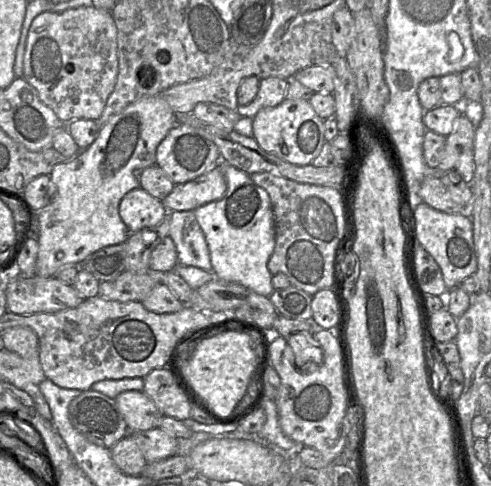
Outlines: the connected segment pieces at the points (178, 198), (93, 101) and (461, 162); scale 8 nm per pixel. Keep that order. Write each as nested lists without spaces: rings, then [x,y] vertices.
[[[216,166],[193,180],[174,185],[161,201],[168,212],[194,211],[204,204],[221,199],[226,188],[225,178]]]
[[[78,7],[63,12],[43,12],[36,16],[26,41],[23,78],[37,91],[43,104],[49,107],[63,124],[75,119],[98,120],[118,75],[117,29],[111,11]]]
[[[460,114],[455,120],[453,131],[446,137],[443,159],[438,171],[456,170],[466,183],[474,177],[474,138],[475,128],[466,117]]]

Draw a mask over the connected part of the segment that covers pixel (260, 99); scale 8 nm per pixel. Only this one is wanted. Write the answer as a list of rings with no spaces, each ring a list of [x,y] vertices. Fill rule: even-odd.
[[[284,78],[260,79],[255,98],[247,105],[238,105],[237,113],[240,116],[253,118],[259,110],[279,105],[285,99],[287,86],[288,80]]]

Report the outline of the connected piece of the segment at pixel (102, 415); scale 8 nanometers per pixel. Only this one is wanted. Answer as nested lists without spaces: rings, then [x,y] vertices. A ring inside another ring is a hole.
[[[91,389],[71,401],[69,417],[72,425],[90,442],[108,449],[129,431],[115,400]]]

